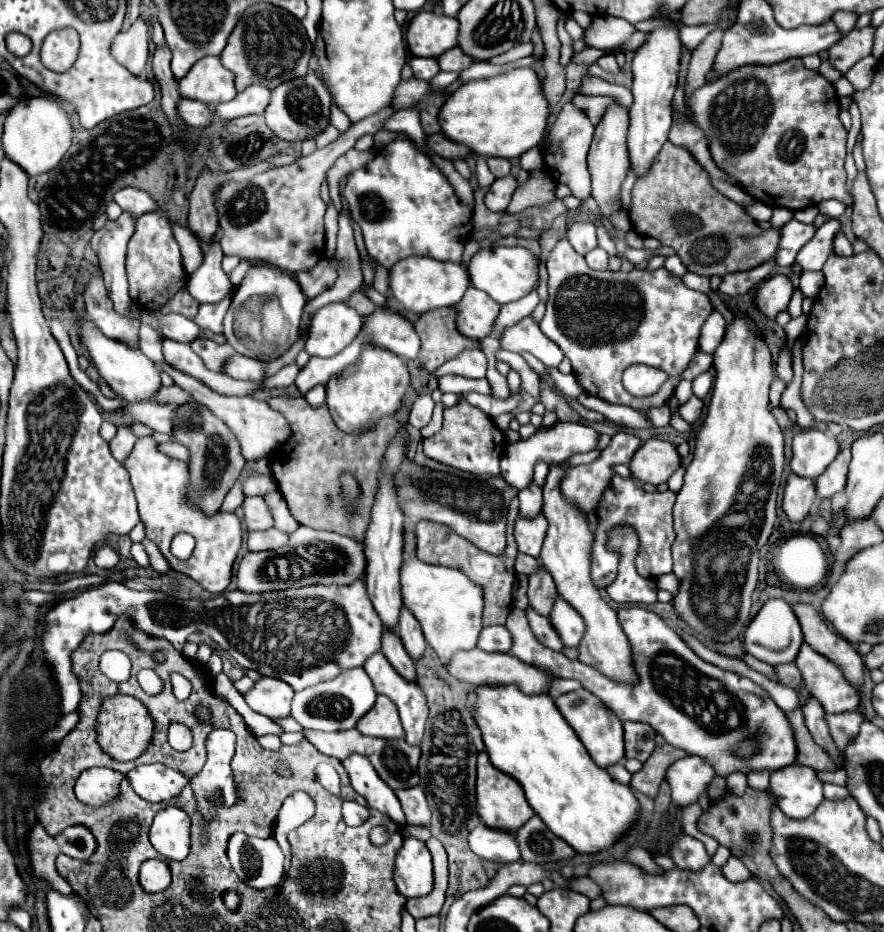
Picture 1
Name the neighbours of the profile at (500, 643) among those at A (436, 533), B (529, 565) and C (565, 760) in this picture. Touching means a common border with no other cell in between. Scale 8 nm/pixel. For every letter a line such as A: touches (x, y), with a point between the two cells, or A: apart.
A: touches (493, 624)
B: apart
C: apart

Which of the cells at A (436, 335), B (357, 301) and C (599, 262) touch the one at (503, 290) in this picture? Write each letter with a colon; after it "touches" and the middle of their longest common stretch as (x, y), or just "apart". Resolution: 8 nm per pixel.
A: apart
B: apart
C: apart

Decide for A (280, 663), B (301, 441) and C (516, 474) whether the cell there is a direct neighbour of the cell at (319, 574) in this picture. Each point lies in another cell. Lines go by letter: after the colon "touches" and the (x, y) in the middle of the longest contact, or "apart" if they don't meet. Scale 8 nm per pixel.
A: touches (300, 587)
B: touches (331, 531)
C: apart

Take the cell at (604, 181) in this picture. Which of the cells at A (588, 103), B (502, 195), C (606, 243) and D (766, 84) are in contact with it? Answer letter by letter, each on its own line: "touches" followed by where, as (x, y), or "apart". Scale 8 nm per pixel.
A: touches (604, 113)
B: apart
C: touches (604, 226)
D: apart

